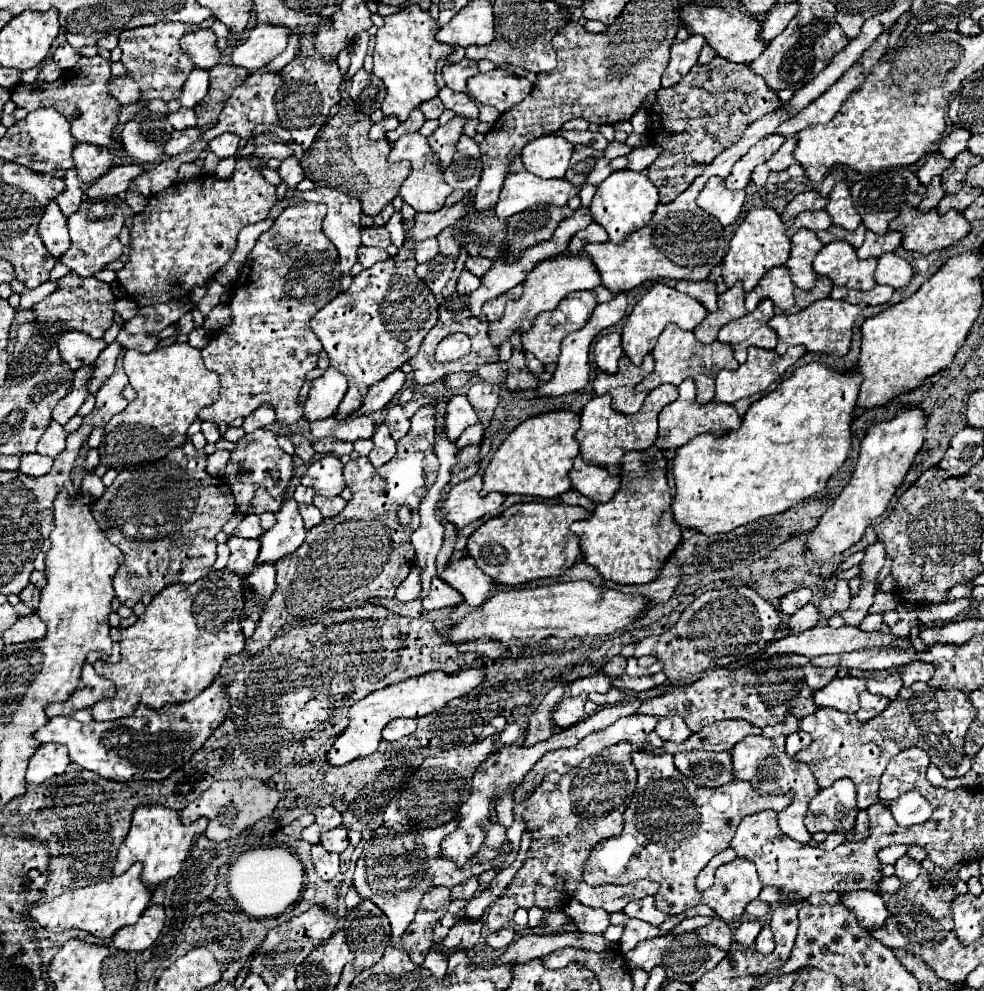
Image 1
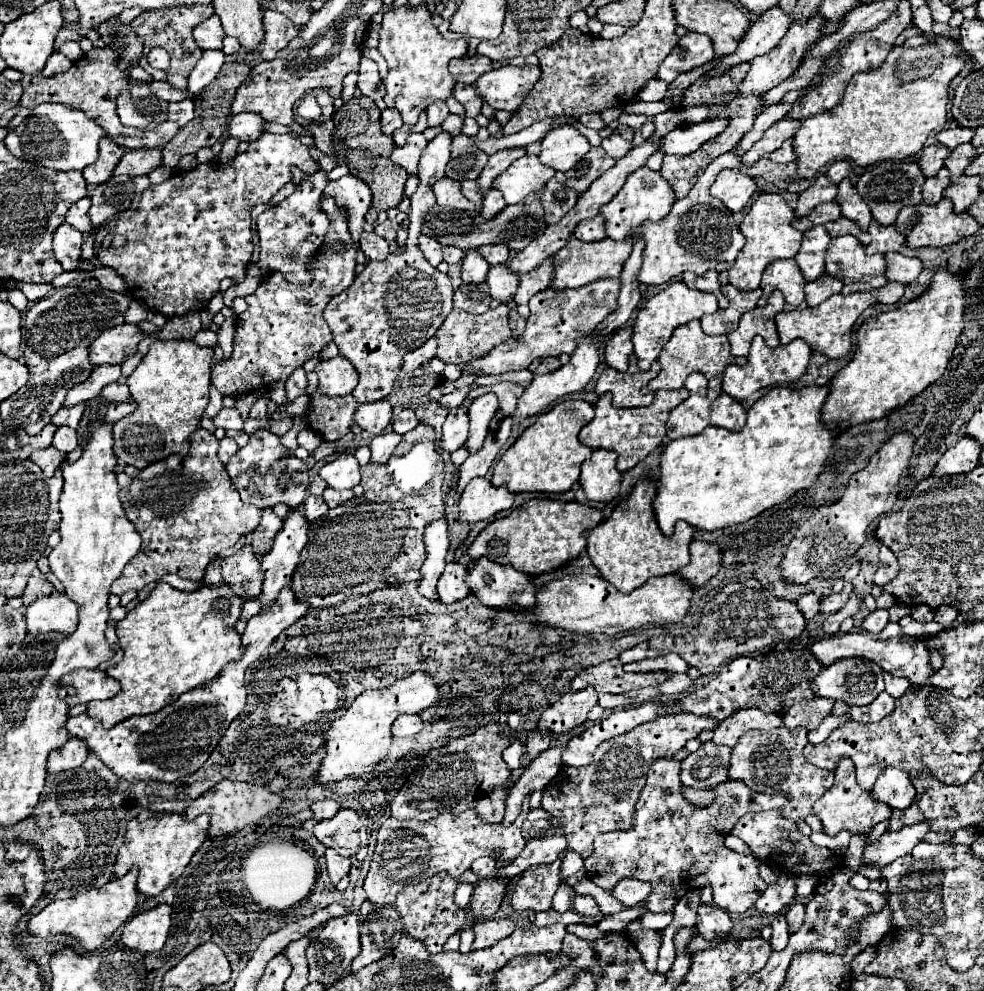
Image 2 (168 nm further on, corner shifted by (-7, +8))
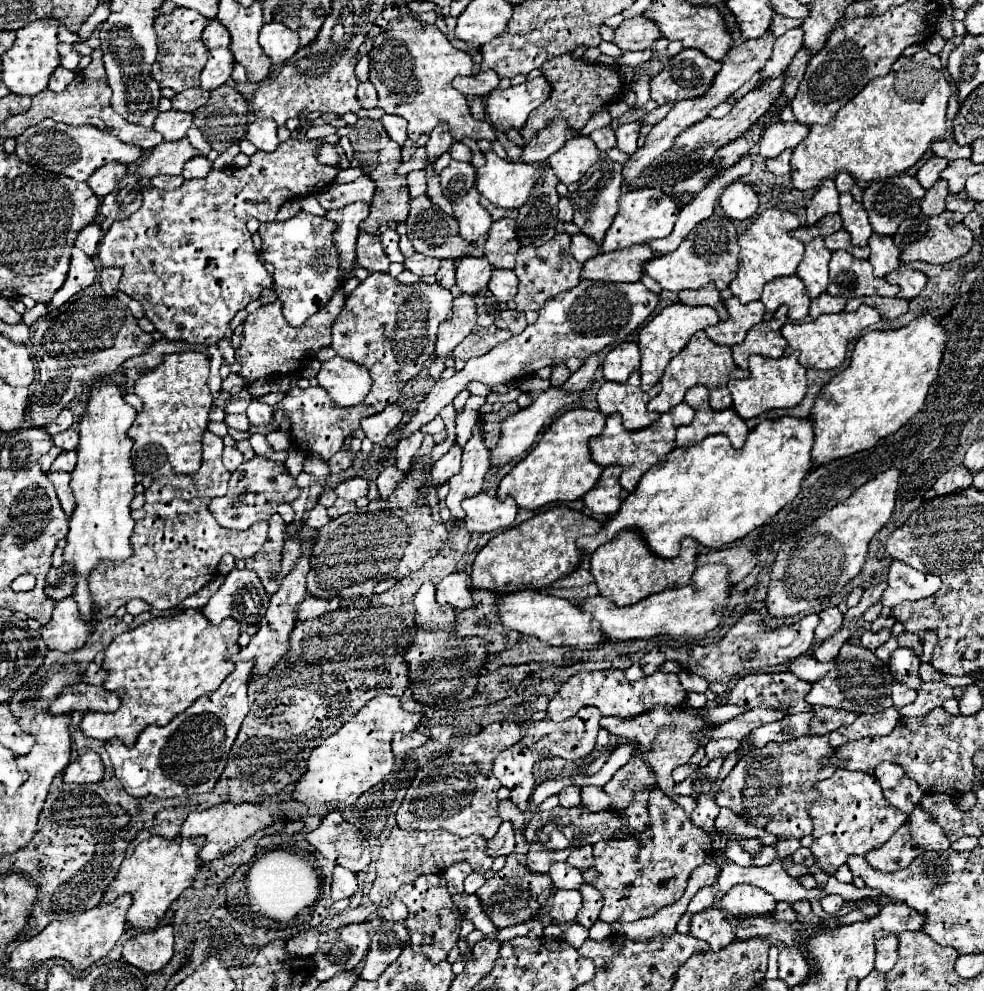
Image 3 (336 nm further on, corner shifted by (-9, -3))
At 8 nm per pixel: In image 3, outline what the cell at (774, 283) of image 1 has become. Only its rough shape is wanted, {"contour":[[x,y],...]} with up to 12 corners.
{"contour":[[798,275],[772,279],[762,291],[768,317],[788,305],[788,317],[802,321],[810,297]]}

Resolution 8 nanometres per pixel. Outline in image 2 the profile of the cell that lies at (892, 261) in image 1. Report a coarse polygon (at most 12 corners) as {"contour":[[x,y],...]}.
{"contour":[[890,252],[888,282],[910,284],[922,272],[918,258]]}

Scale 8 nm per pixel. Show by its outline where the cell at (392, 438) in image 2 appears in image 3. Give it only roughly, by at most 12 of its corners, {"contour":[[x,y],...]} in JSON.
{"contour":[[394,459],[384,463],[376,479],[380,497],[394,491],[404,473]]}

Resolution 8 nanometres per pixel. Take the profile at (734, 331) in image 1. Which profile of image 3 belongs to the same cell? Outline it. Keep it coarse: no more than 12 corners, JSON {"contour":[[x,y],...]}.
{"contour":[[786,309],[754,325],[740,345],[732,347],[736,365],[748,369],[752,353],[782,357],[786,341],[780,329]]}

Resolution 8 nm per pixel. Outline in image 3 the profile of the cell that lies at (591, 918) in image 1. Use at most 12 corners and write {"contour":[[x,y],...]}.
{"contour":[[592,885],[580,889],[584,901],[576,921],[592,927],[602,909],[602,895]]}

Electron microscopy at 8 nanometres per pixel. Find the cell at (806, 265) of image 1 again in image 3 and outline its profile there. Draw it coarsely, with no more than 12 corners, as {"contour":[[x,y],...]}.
{"contour":[[824,239],[806,245],[796,275],[814,299],[828,287]]}

